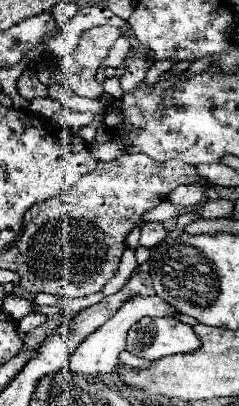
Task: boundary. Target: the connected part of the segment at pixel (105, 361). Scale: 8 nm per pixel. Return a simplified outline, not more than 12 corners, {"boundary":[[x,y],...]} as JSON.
{"boundary":[[135,296],[97,328],[69,360],[83,378],[119,364],[127,330],[143,316],[177,310],[159,296]]}

